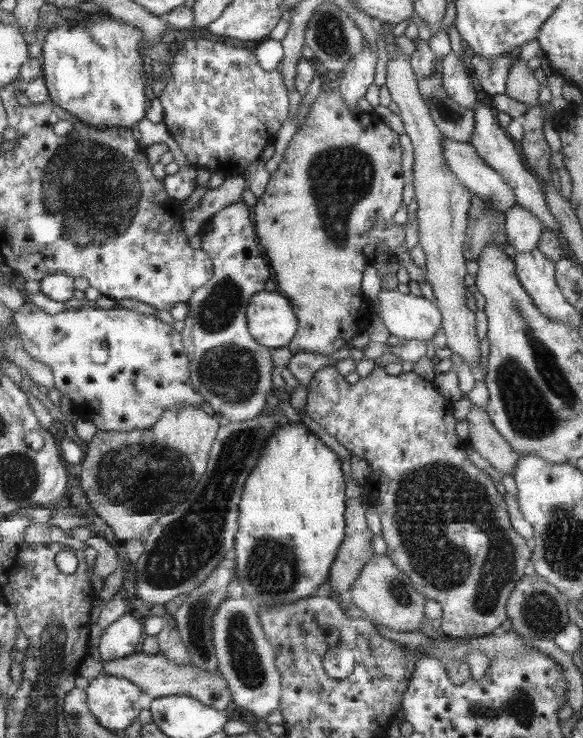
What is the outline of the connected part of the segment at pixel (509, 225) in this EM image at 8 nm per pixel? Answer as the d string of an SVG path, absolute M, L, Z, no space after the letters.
M518 204L504 213L507 242L514 246L518 253L529 253L536 248L544 231L542 221Z

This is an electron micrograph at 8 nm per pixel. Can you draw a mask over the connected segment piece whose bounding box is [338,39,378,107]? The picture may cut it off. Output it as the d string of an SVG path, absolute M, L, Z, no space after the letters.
M364 39L361 53L352 58L341 73L338 90L347 105L356 107L358 100L365 96L367 87L374 82L376 62L378 56L372 52L372 48L368 48L368 42Z

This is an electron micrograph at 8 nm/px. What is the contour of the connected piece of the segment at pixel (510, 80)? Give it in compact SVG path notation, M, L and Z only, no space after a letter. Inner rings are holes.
M514 60L507 78L505 93L510 98L529 105L538 102L538 92L541 92L540 84L534 78L532 69L528 68L523 60Z

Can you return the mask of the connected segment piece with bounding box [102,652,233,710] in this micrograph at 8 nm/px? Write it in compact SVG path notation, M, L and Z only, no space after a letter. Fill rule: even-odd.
M139 652L121 659L103 660L102 668L104 674L130 679L130 682L142 687L149 700L164 696L190 695L206 706L213 706L216 710L226 710L228 703L233 700L227 682L222 678L219 670L202 670L192 664L178 666L161 653L145 655Z

